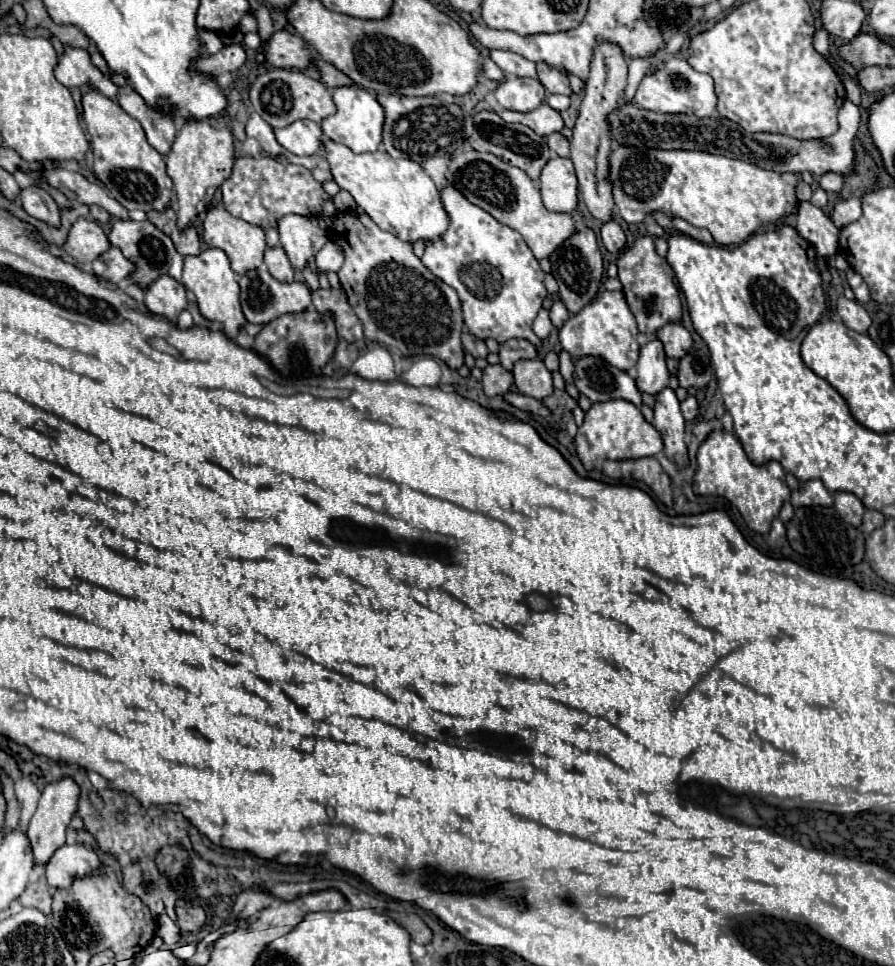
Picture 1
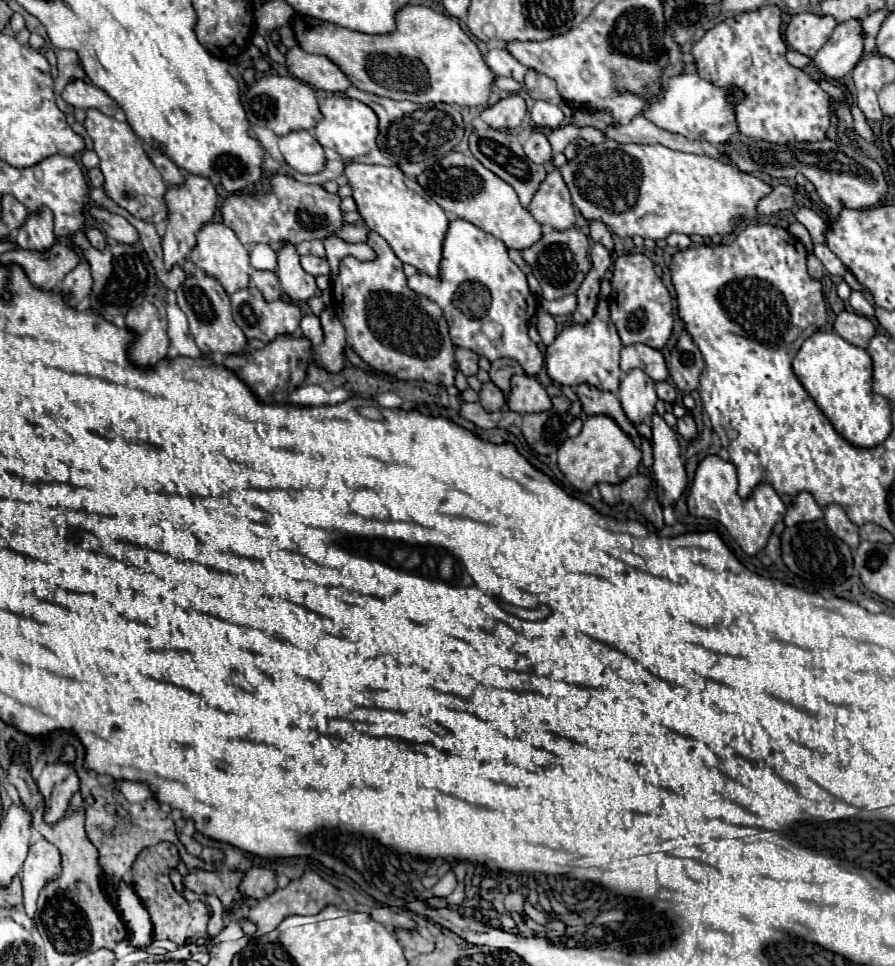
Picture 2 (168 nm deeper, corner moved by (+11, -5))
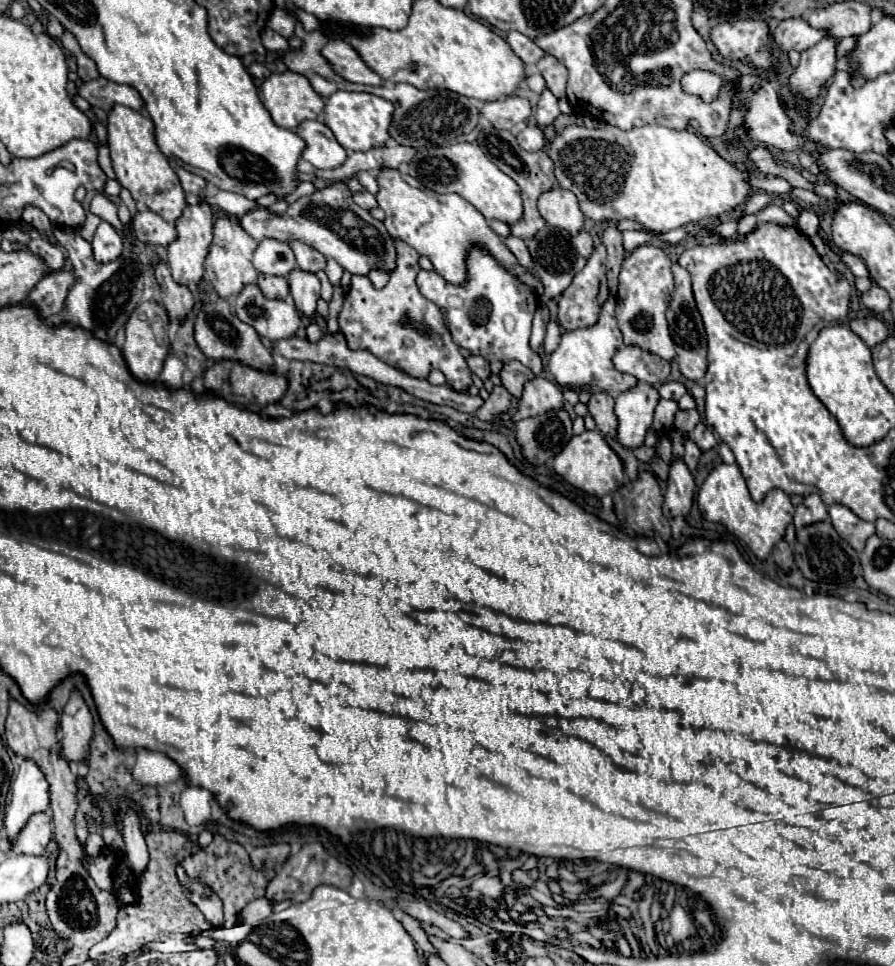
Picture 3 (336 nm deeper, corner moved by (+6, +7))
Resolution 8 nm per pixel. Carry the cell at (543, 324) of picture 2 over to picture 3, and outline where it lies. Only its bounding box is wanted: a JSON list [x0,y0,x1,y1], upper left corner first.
[543,321,561,353]

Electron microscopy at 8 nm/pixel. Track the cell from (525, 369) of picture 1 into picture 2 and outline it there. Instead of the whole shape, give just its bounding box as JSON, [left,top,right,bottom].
[508,375,552,413]

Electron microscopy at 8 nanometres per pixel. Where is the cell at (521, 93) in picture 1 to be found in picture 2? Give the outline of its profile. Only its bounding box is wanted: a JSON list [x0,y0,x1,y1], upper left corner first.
[482,93,526,131]

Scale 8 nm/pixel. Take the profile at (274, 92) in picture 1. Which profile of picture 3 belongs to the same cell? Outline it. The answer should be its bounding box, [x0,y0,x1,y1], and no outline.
[259,71,325,129]

